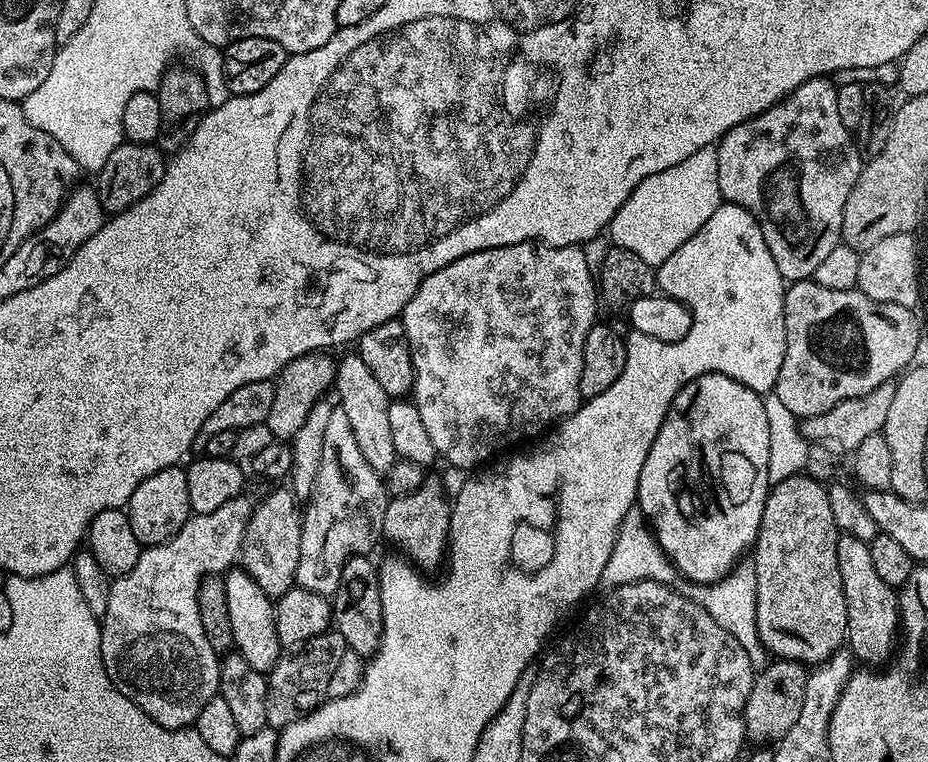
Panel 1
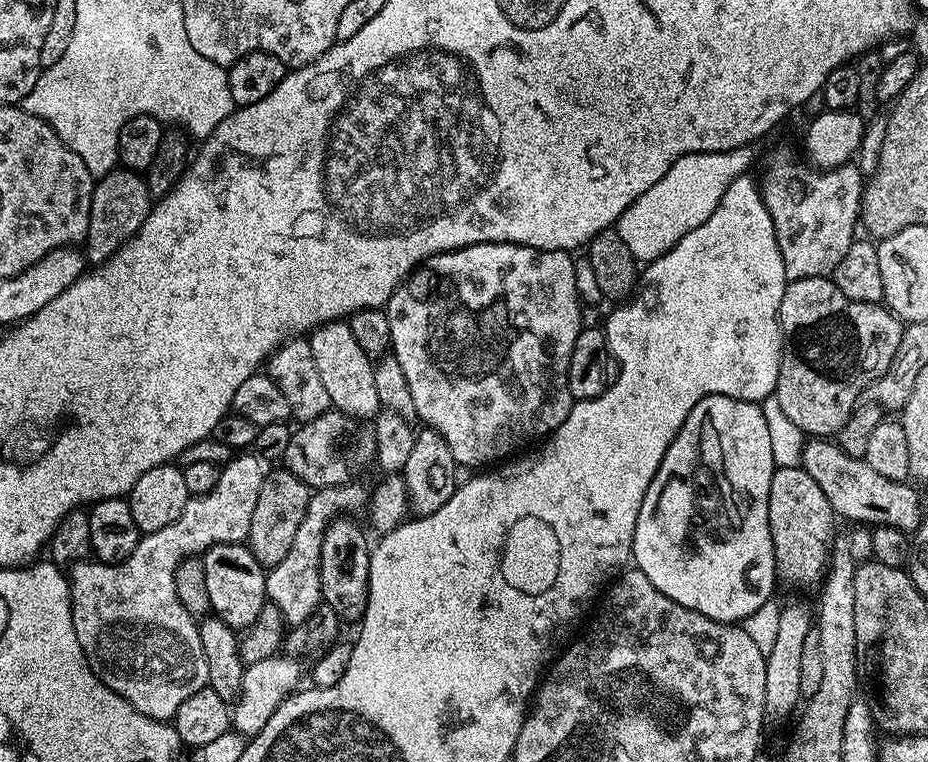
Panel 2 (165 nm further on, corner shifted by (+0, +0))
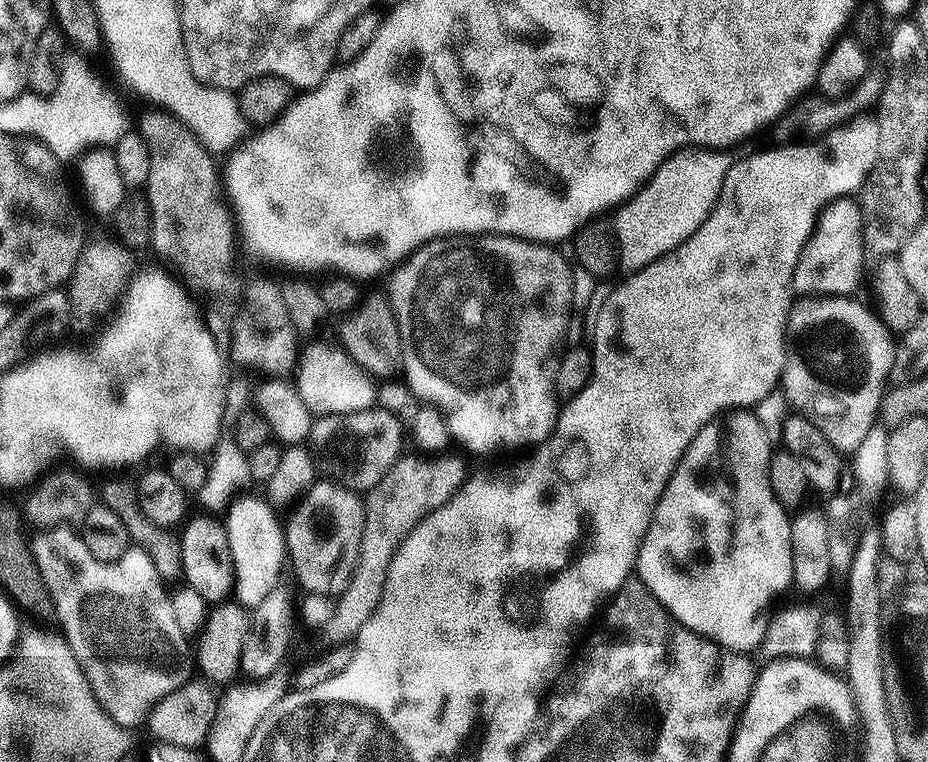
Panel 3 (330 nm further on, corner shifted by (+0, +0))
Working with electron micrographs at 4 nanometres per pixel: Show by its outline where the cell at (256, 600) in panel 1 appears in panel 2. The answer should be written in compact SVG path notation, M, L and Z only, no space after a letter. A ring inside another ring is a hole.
M247 543L214 544L203 552L202 559L206 576L206 594L210 594L211 611L234 630L249 628L258 618L266 602L266 569L254 558Z

